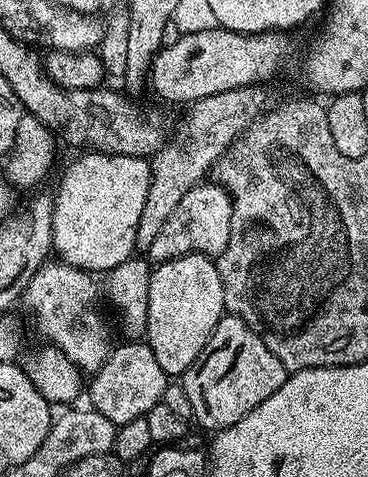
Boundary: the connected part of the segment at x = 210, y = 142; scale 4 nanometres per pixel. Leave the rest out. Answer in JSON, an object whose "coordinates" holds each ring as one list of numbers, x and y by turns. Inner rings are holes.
{"coordinates":[[251,84,245,88,235,88,226,90,222,94,210,94,210,98,196,100,185,112,184,121,176,128,176,133,171,133,170,139,156,151,151,157,152,181,150,182,150,194,142,206,142,218,138,222,138,238,136,247,146,250,154,238,158,238,162,226,166,226,166,218,174,214,174,209,178,207,178,202,182,202,182,194,186,190,193,188,195,184,201,183,211,173,212,166,218,162,218,158,223,154,236,139,244,133,245,128,257,119,261,114,269,111,267,87]]}

